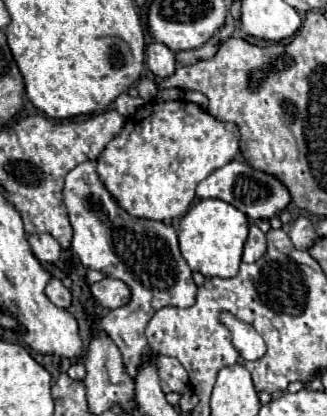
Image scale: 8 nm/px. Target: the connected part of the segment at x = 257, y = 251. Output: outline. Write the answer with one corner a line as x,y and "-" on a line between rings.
253,224
249,226
249,238
243,250
243,262
255,262
265,254
265,234

